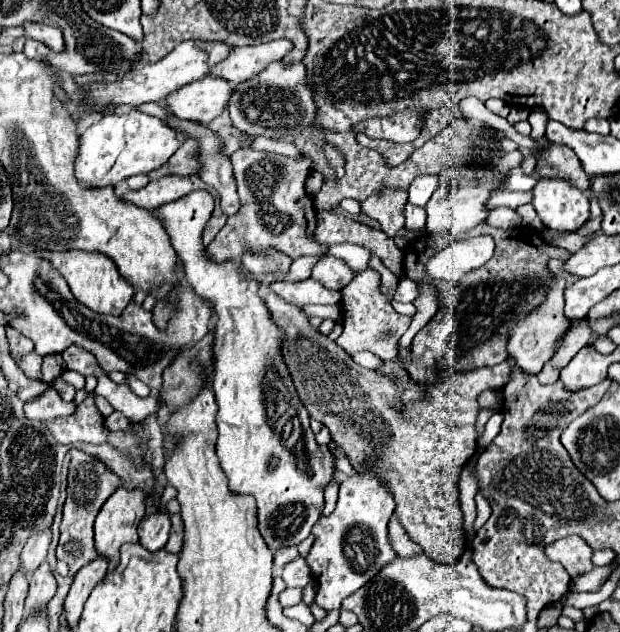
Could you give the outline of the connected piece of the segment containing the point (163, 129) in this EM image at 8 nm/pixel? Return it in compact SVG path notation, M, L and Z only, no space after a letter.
M132 109L128 113L104 115L96 125L88 127L80 135L74 175L78 183L86 189L114 187L122 179L140 173L150 173L152 169L162 167L178 147L180 141L176 139L176 133L164 121L152 115L146 115L138 109Z

